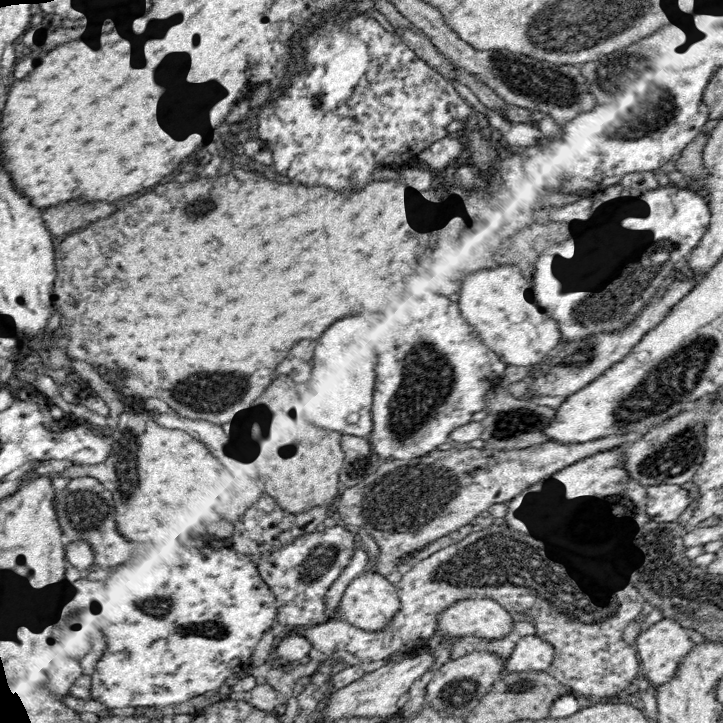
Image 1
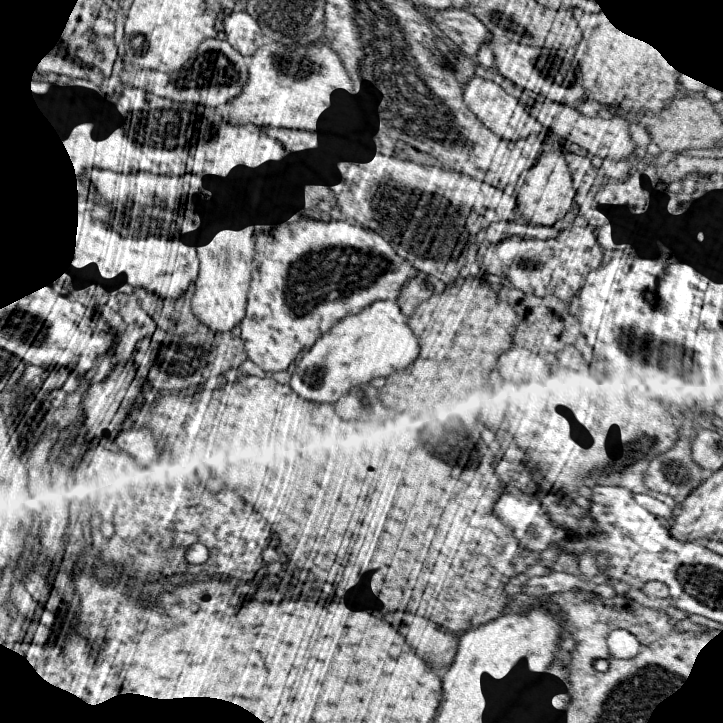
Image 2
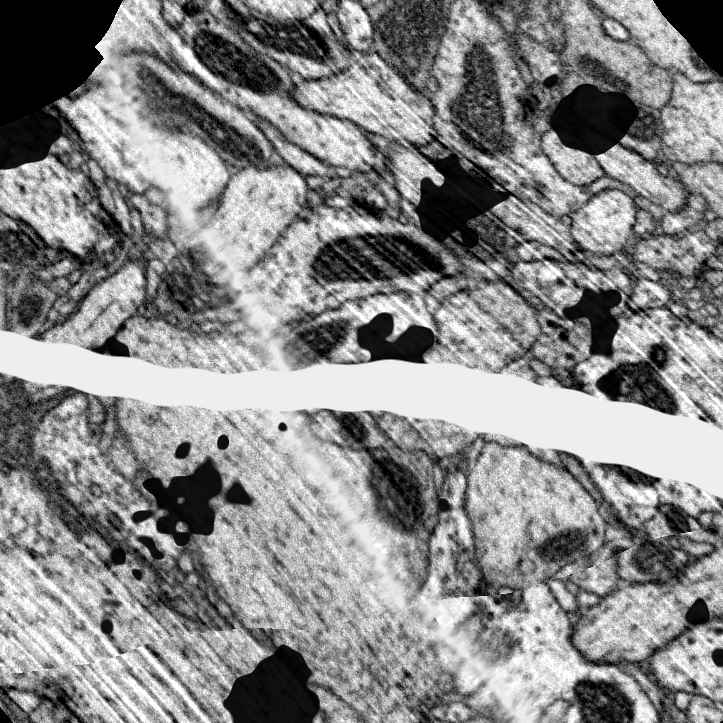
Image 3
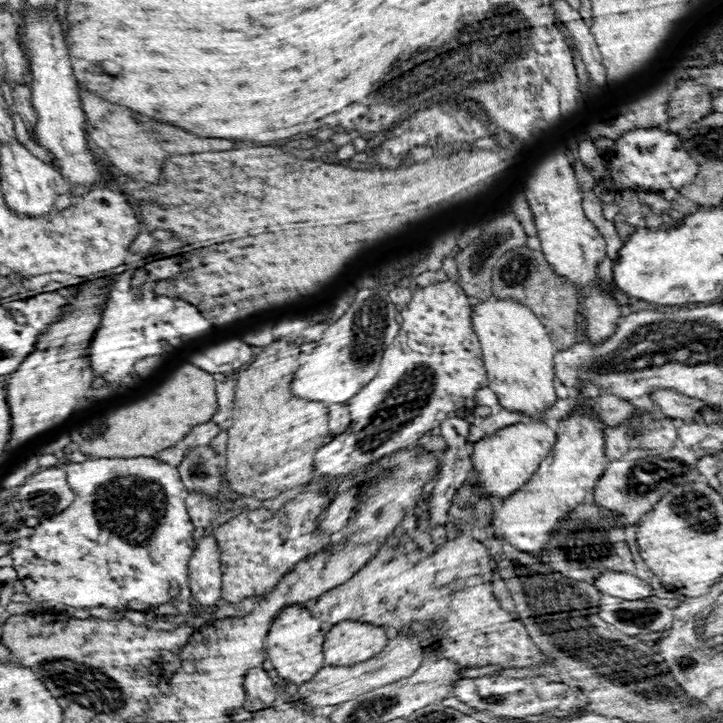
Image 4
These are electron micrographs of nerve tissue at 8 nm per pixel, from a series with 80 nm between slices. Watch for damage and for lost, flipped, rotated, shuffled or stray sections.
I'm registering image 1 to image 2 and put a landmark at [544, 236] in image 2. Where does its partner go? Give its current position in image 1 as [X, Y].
[337, 584]

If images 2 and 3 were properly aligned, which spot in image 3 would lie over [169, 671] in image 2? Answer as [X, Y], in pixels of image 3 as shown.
[69, 629]

